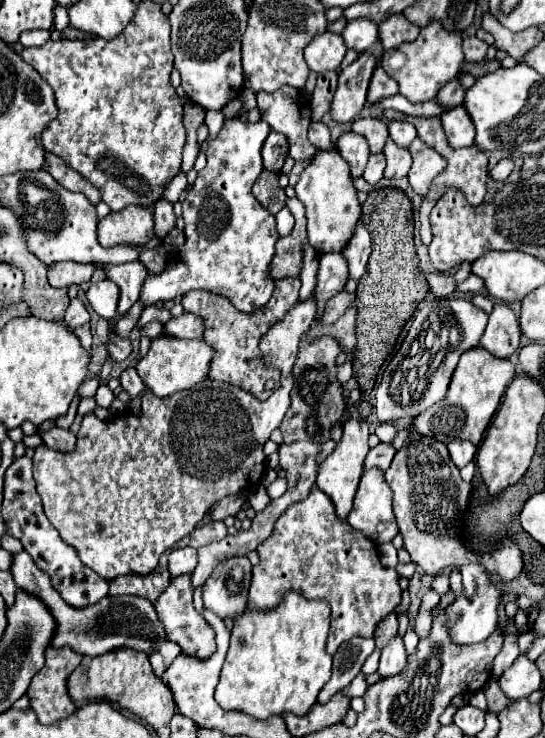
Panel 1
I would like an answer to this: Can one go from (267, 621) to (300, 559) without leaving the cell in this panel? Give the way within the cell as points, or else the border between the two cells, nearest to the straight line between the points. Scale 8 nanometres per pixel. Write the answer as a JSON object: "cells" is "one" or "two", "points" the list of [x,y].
{"cells":"two","points":[[247,607],[269,611],[281,602],[287,592],[295,591],[310,599],[326,600],[326,603],[329,603],[331,607],[330,621]]}

